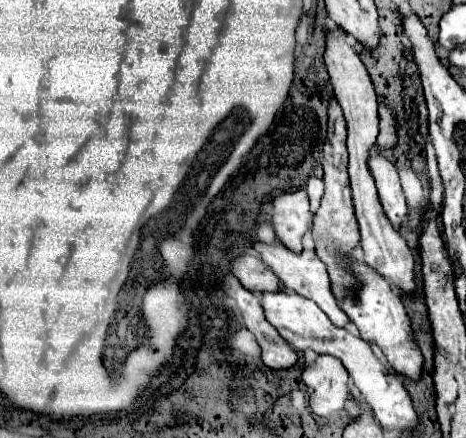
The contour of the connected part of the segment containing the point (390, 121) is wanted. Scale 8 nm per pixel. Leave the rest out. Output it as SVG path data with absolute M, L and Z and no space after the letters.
M380 103L378 115L380 115L378 147L382 147L382 149L394 149L396 143L398 143L398 121L396 121L396 113L388 105Z

